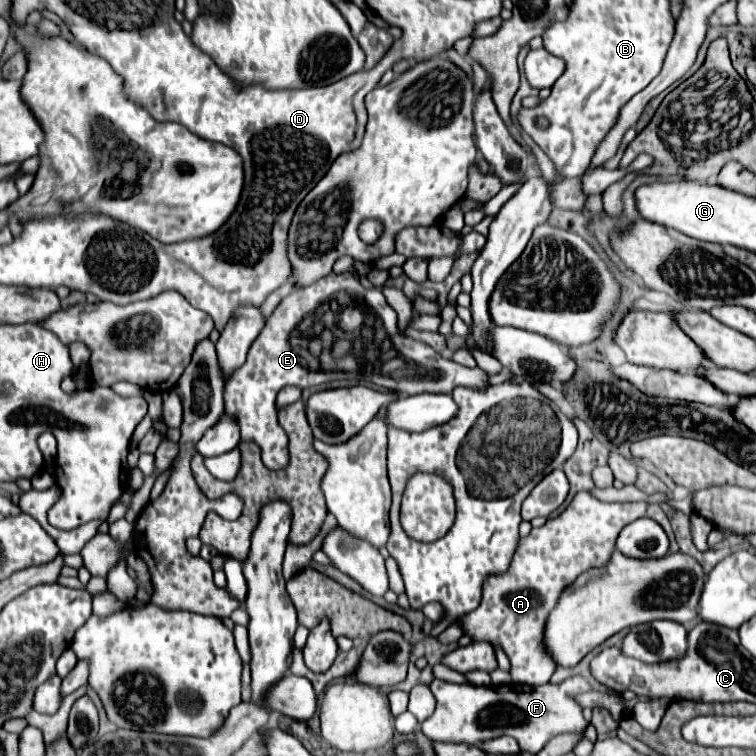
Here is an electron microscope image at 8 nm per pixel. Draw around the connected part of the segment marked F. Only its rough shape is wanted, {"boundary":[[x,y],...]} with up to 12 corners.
{"boundary":[[432,680],[436,742],[514,736],[538,754],[588,724],[562,684],[474,686]]}

